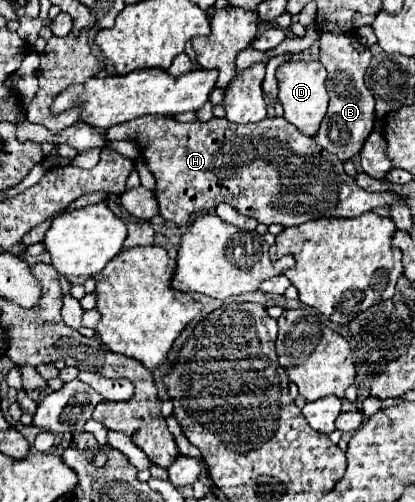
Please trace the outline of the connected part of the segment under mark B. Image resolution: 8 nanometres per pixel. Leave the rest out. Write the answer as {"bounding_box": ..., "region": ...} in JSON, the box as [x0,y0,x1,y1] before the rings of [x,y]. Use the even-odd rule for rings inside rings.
{"bounding_box":[315,33,375,161],"region":[[[321,33],[321,53],[319,61],[327,69],[327,91],[329,91],[329,111],[321,123],[319,133],[315,135],[317,145],[331,151],[339,157],[339,161],[353,159],[367,135],[373,131],[375,119],[375,97],[365,87],[365,71],[371,61],[371,51],[363,51],[355,35],[335,35],[335,33]]]}

